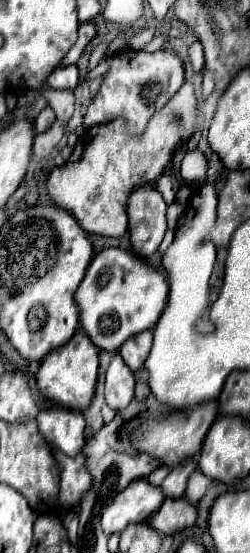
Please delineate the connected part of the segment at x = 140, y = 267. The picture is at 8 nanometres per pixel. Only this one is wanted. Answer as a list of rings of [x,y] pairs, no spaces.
[[[121,248],[101,250],[89,264],[83,282],[75,292],[75,302],[81,310],[81,326],[95,346],[113,352],[137,332],[157,324],[167,304],[169,284],[161,272],[151,268],[143,258]]]

